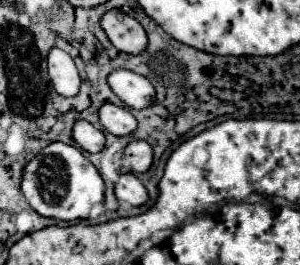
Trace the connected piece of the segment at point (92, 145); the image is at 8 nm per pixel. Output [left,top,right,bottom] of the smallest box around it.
[73,120,105,152]

